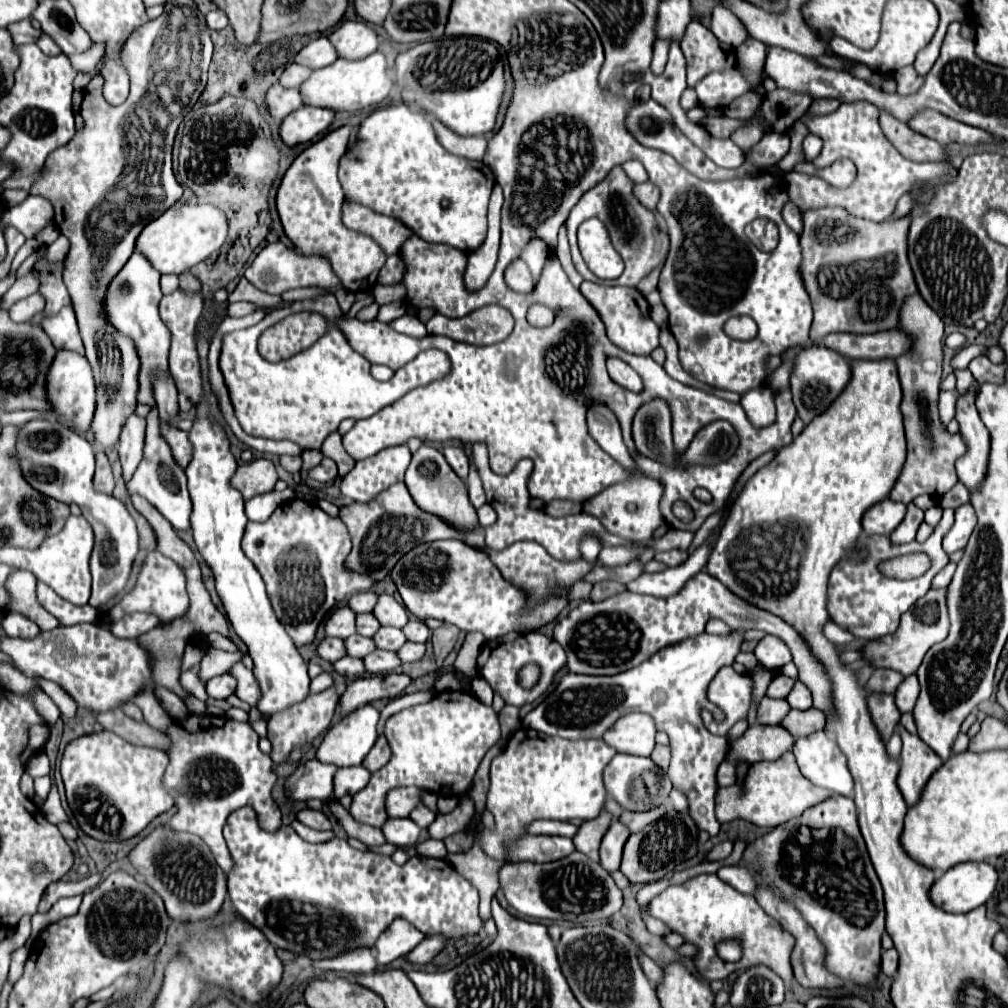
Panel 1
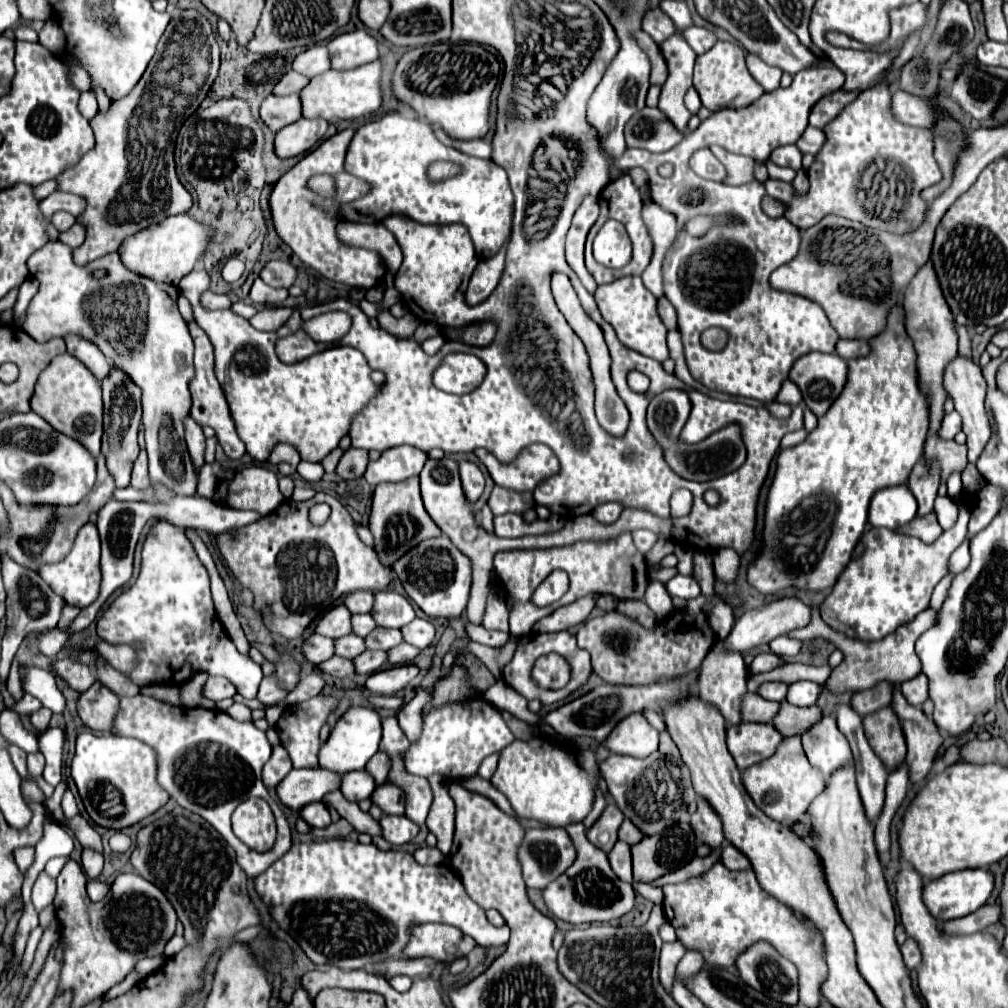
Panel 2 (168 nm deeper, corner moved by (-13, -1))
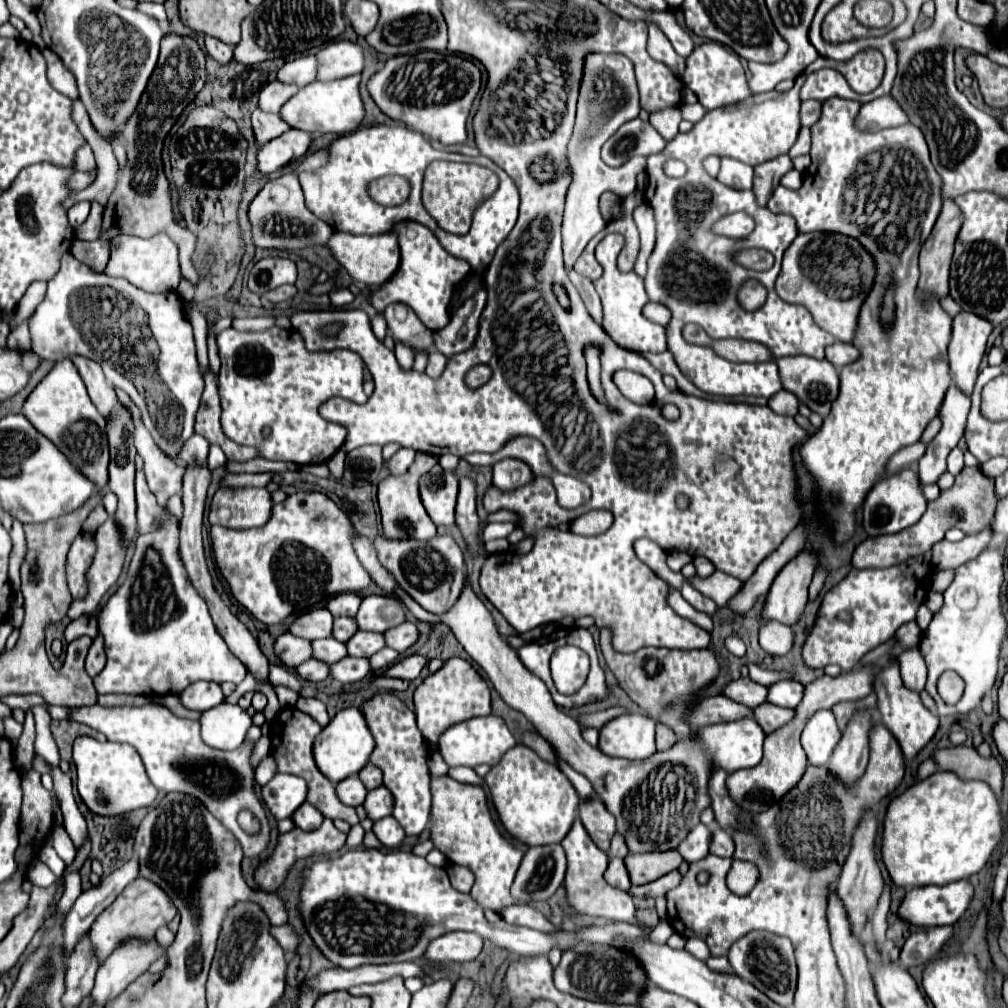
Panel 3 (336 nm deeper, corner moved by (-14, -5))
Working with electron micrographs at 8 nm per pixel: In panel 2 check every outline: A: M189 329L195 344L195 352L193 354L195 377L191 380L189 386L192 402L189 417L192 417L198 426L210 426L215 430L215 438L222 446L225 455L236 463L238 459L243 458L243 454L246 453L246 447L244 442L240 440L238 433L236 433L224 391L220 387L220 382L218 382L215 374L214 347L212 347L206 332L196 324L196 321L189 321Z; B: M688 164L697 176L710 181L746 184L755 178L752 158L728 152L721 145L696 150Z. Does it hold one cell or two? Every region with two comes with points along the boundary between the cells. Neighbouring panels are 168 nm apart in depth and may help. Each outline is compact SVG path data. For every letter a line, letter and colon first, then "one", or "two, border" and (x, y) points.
A: one
B: two, border (710, 148), (711, 153), (725, 170), (723, 181)

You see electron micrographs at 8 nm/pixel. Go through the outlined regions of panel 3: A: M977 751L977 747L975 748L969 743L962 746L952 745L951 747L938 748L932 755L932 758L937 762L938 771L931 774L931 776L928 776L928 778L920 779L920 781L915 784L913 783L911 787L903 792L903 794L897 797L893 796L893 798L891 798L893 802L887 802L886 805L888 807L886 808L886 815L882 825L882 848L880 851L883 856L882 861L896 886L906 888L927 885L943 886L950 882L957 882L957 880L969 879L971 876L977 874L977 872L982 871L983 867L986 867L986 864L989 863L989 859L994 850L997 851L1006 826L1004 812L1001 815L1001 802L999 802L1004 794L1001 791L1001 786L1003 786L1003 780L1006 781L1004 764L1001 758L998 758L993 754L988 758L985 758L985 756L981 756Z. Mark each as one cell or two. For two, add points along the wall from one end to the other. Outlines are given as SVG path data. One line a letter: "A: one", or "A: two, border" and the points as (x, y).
A: two, border (938, 771), (949, 770), (954, 771), (964, 779), (985, 780), (1001, 796)

